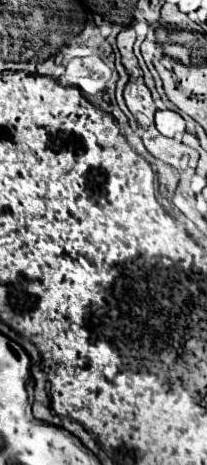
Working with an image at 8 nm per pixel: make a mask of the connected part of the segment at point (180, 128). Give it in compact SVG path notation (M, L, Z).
M157 110L155 112L155 124L157 124L157 130L163 136L181 140L183 134L185 134L185 120L181 118L179 112L173 112L173 110Z

